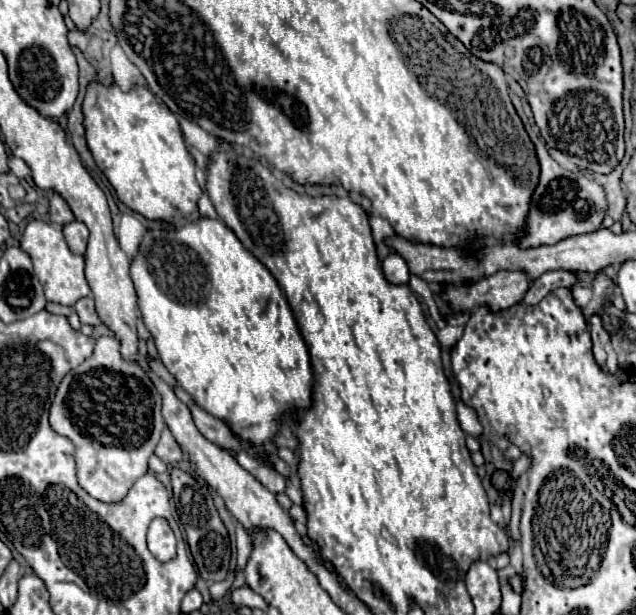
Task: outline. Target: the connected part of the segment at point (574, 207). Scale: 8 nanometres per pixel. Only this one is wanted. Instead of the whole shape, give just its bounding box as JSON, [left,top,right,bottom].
[519,120,607,249]

